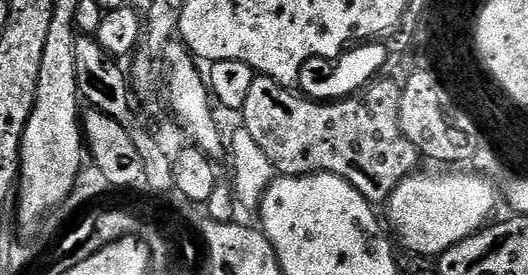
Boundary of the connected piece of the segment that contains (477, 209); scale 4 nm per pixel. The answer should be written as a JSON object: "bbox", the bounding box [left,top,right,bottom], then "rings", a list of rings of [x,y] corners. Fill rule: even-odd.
{"bbox":[385,171,496,259],"rings":[[[476,171],[423,172],[412,173],[391,192],[385,202],[386,220],[394,240],[400,246],[403,244],[408,254],[435,259],[453,243],[488,224],[490,217],[487,216],[495,209],[496,182]]]}

